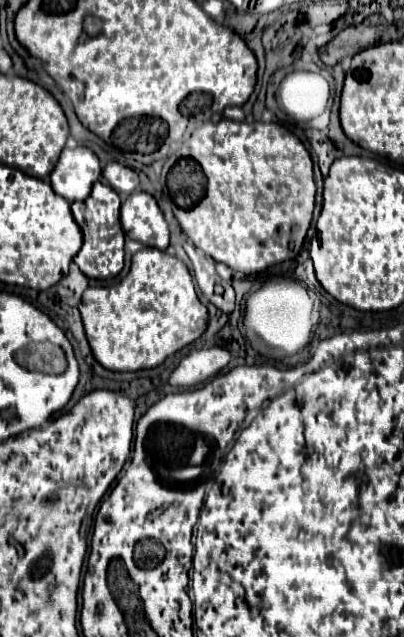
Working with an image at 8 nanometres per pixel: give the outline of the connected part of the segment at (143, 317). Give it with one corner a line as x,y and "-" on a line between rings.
153,247
133,255
129,273
117,285
89,287
79,311
95,359
111,371
157,367
167,355
199,339
209,323
209,313
197,299
185,263

